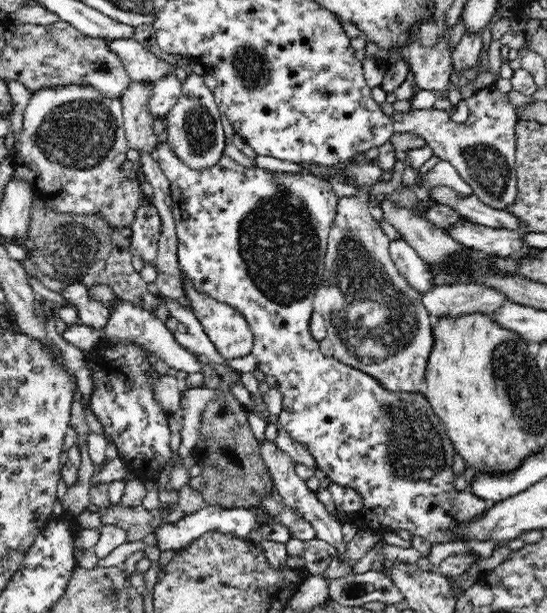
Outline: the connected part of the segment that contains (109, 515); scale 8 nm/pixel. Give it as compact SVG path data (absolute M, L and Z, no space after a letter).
M167 498L162 508L156 510L146 510L140 506L109 505L107 508L99 509L103 524L114 524L118 528L124 529L128 536L126 542L136 542L148 536L150 532L155 532L161 525L162 520L177 507L174 498Z

